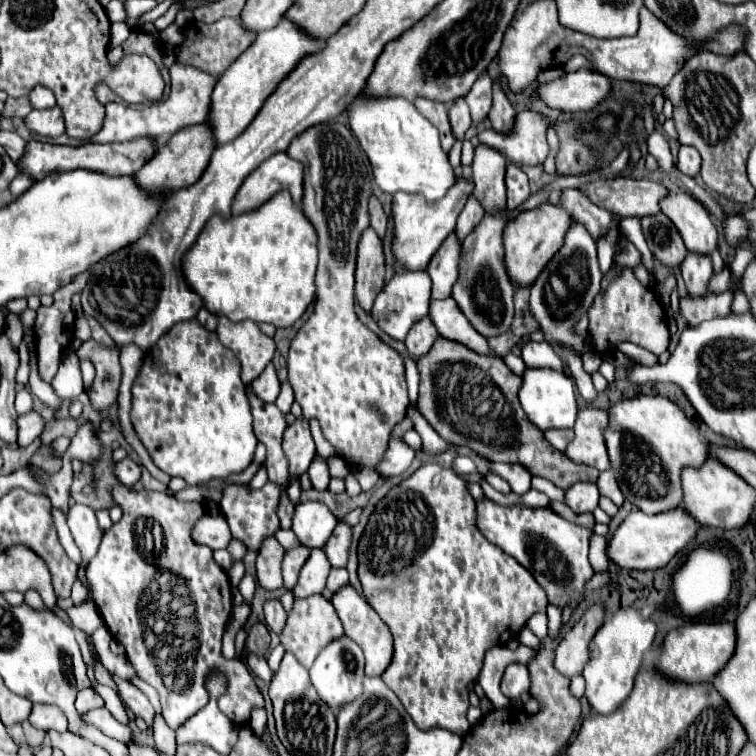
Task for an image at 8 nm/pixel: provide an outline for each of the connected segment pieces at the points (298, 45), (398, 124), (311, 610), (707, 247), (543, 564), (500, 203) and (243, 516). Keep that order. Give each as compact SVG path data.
M282 19L274 29L260 31L254 43L224 71L224 75L218 79L212 91L212 101L210 101L206 123L212 129L212 137L216 145L224 145L236 139L256 117L256 113L260 111L268 95L296 67L296 63L304 55L320 51L322 47L324 47L322 41L306 39L306 35L286 19Z
M358 95L348 109L350 127L360 141L370 165L374 183L384 193L412 193L424 195L428 203L442 199L456 183L454 169L448 161L448 153L440 145L440 135L424 115L420 115L414 103L400 97L366 99Z
M312 595L312 597L306 597L306 599L294 599L294 607L288 615L288 621L286 621L286 627L284 631L278 635L280 637L280 643L286 651L294 653L294 657L306 667L310 669L314 659L318 657L318 653L328 645L332 643L334 639L340 639L344 635L344 629L342 629L342 623L332 607L332 603L328 599L324 599L322 595Z
M664 179L664 187L668 187L670 195L664 199L664 203L660 203L662 213L668 215L678 227L688 251L712 255L718 249L718 229L708 211L674 181Z
M482 499L476 501L476 511L482 535L518 559L546 591L552 605L564 609L572 601L586 599L586 583L592 579L592 565L588 561L588 539L592 531L562 519L550 505L500 507L490 499Z
M478 143L472 161L474 193L482 201L486 211L506 207L506 185L504 185L506 157L496 149Z
M268 481L262 489L252 489L250 485L228 485L224 489L222 501L220 501L220 509L230 525L232 537L242 541L250 551L258 553L264 539L274 537L274 533L280 529L280 519L276 515L276 507L280 503L284 485Z

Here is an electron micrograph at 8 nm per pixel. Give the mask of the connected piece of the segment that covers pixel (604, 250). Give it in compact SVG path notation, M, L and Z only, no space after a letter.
M612 227L612 229L608 229L608 235L602 237L600 243L596 243L598 245L598 263L600 263L600 271L602 273L608 273L608 269L612 267L614 245L616 245L618 233L620 233L620 229L618 227Z

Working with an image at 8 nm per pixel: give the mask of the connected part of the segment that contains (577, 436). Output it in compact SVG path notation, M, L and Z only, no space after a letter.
M586 407L578 413L574 425L574 439L566 447L566 455L576 463L588 463L598 471L610 469L610 459L604 443L604 429L610 417L606 411L596 407Z

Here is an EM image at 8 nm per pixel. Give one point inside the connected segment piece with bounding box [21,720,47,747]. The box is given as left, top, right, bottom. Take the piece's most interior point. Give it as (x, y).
(34, 737)

